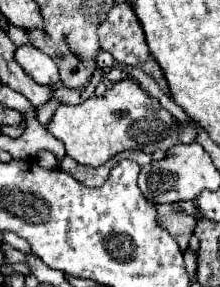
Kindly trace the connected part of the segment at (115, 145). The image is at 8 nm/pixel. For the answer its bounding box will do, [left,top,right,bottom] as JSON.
[47,79,179,167]

